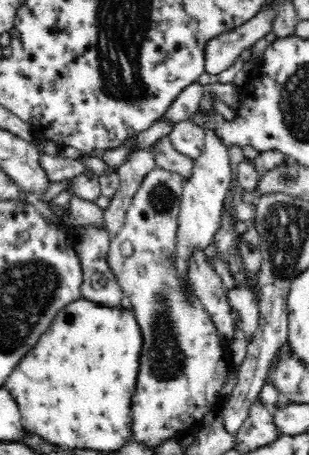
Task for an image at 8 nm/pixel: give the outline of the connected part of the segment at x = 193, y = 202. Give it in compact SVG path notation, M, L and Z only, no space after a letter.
M211 126L205 129L205 145L202 154L193 159L193 162L192 174L185 182L179 206L175 258L173 259L178 286L181 286L181 293L185 294L185 298L189 298L189 301L193 301L195 298L188 277L192 266L192 255L196 254L198 250L204 251L206 246L210 246L212 236L216 234L216 226L220 222L224 198L231 186L228 146Z

